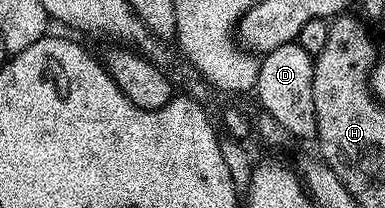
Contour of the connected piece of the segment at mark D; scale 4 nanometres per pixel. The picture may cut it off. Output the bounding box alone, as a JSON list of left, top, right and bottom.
[256,41,317,138]

